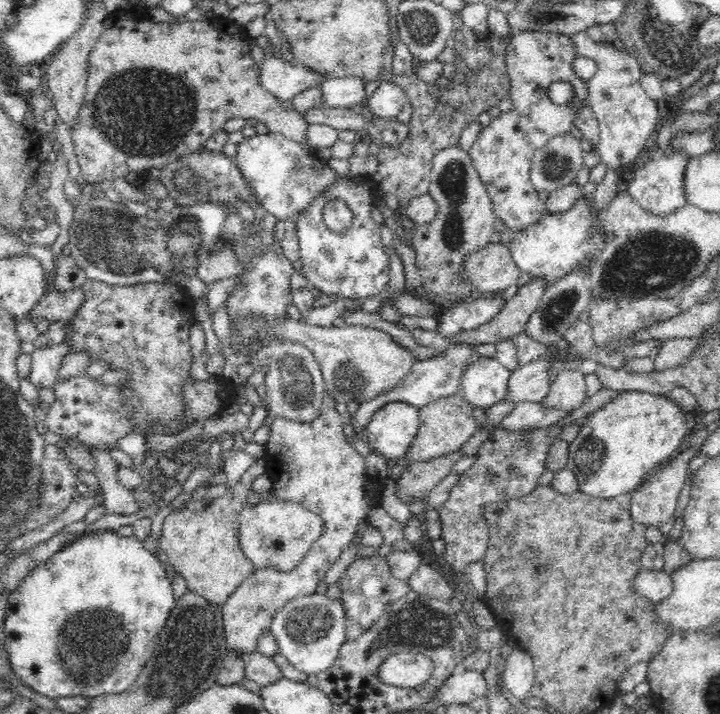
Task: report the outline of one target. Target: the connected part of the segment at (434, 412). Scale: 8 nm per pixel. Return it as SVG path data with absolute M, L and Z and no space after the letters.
M462 393L445 396L419 408L421 424L416 438L410 444L410 452L406 452L404 458L387 461L388 478L398 481L405 470L412 463L428 461L446 454L450 454L462 448L470 437L477 431L479 425L472 415L473 406L466 401Z

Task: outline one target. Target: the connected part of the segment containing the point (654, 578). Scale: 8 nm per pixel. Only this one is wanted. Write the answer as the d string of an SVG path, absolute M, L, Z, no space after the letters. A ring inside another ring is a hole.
M644 568L640 569L634 577L632 586L639 596L647 598L652 603L664 600L673 591L671 576L663 570L651 571Z

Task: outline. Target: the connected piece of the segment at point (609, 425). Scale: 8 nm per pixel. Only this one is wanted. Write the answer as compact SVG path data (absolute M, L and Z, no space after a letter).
M622 391L584 420L577 437L569 444L568 470L574 472L580 492L598 498L614 498L634 492L654 470L679 454L691 431L690 416L666 394Z

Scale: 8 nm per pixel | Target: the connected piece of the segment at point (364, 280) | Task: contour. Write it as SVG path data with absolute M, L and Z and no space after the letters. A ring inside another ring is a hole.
M347 176L338 178L332 188L318 194L310 208L296 218L294 224L297 228L301 260L299 272L308 278L309 287L317 294L357 300L376 296L389 283L392 274L389 261L391 256L381 242L380 225L372 220L374 198L368 196L372 187L372 182L367 179L350 179ZM331 199L342 199L352 209L354 222L346 232L333 232L324 225L323 209Z

